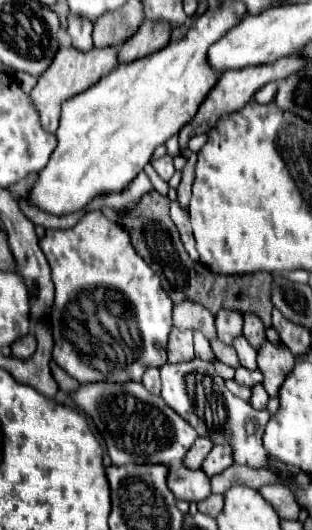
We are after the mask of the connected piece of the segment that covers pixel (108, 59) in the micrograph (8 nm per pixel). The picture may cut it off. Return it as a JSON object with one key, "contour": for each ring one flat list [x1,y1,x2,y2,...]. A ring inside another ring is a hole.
{"contour":[[59,46,51,66,39,76,39,84,31,92,31,100,35,108,39,110,41,116,41,126,47,132,55,132,59,126,59,116,61,116,61,102,85,92,93,84,97,84,105,74,109,74,119,62,117,62,117,48,91,48,87,52,75,48,75,46]]}

